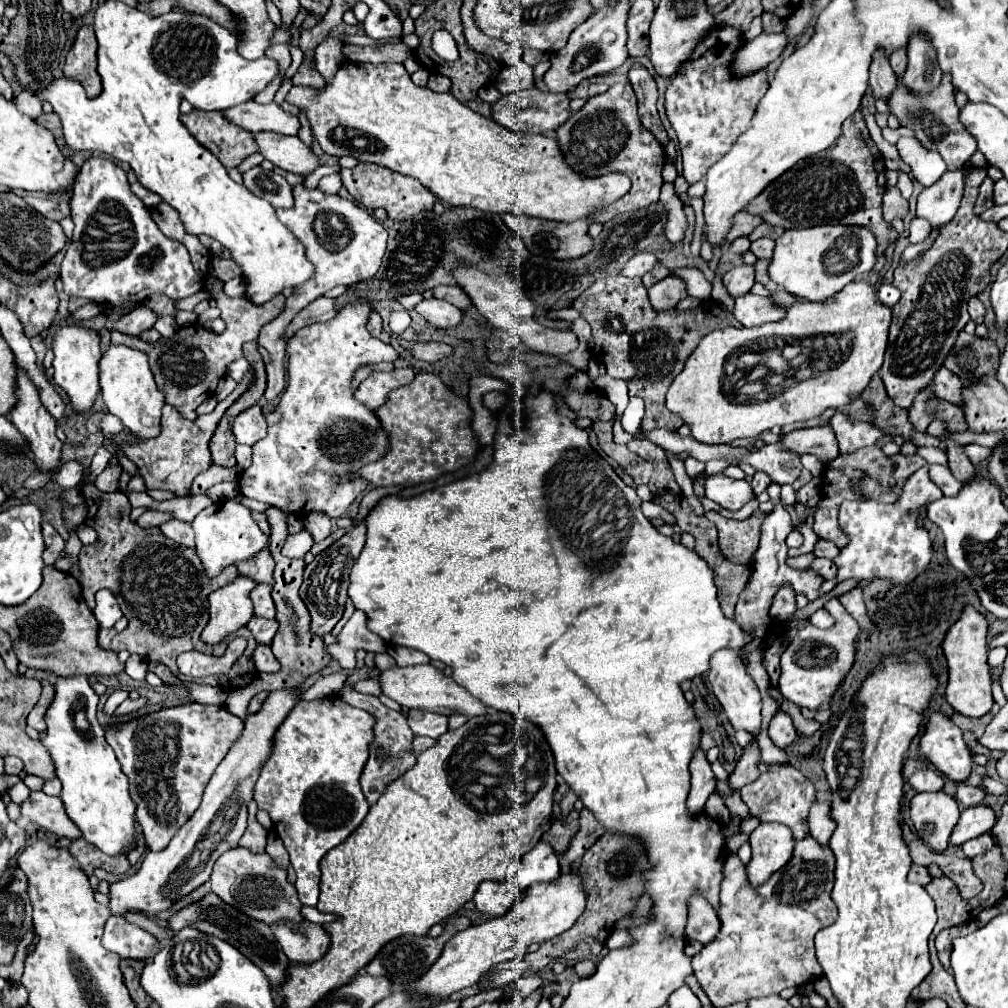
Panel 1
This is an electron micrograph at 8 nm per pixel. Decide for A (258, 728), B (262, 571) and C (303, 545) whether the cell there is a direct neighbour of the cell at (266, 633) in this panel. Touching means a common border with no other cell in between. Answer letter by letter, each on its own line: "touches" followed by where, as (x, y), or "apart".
A: apart
B: apart
C: apart

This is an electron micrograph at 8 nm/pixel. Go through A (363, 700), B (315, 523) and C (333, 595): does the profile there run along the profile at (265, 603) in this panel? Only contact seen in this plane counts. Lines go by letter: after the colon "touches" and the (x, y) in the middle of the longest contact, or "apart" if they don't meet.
A: apart
B: apart
C: apart

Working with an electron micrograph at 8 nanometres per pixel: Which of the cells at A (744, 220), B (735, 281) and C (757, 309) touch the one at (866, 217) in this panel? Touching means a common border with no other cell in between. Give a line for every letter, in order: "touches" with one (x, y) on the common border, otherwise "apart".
A: touches (755, 214)
B: apart
C: apart

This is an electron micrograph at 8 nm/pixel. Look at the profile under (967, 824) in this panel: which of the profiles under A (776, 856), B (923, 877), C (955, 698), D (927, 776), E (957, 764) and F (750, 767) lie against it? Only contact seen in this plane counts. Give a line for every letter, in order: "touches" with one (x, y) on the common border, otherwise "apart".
A: apart
B: apart
C: apart
D: apart
E: apart
F: apart

